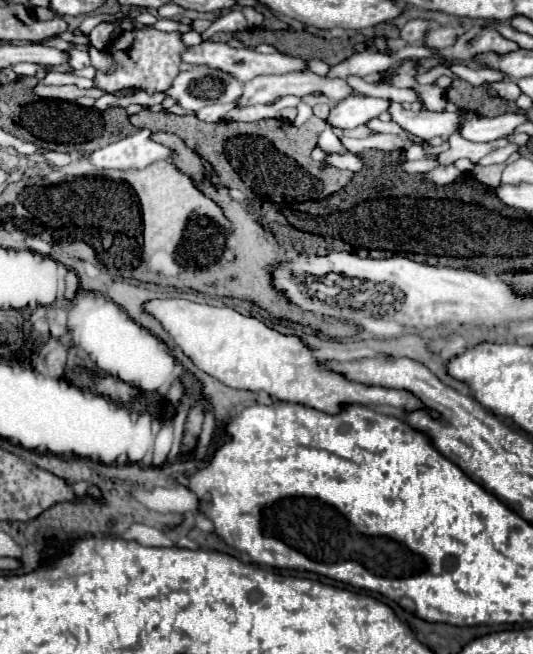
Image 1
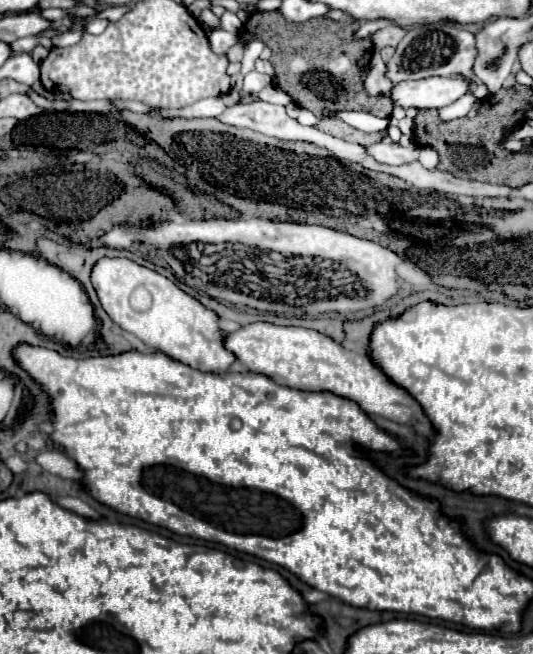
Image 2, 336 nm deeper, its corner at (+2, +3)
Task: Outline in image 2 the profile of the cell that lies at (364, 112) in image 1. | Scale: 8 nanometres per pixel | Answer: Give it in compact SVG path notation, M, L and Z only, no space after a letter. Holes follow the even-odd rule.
M427 77L419 81L401 81L391 89L393 105L403 109L441 109L469 91L467 83L453 77Z

